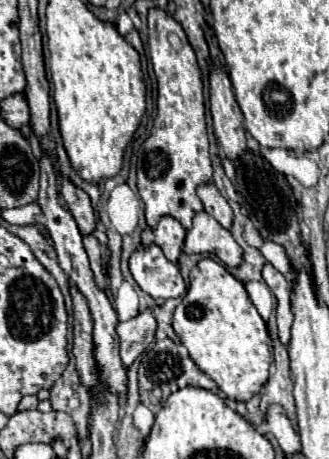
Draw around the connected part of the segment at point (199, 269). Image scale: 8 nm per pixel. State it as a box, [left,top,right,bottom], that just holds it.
[174,258,272,402]

